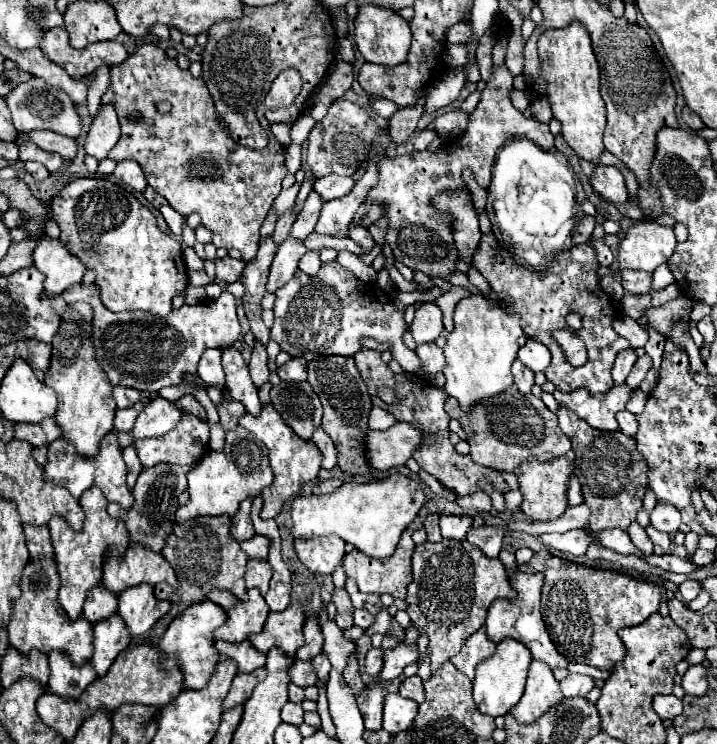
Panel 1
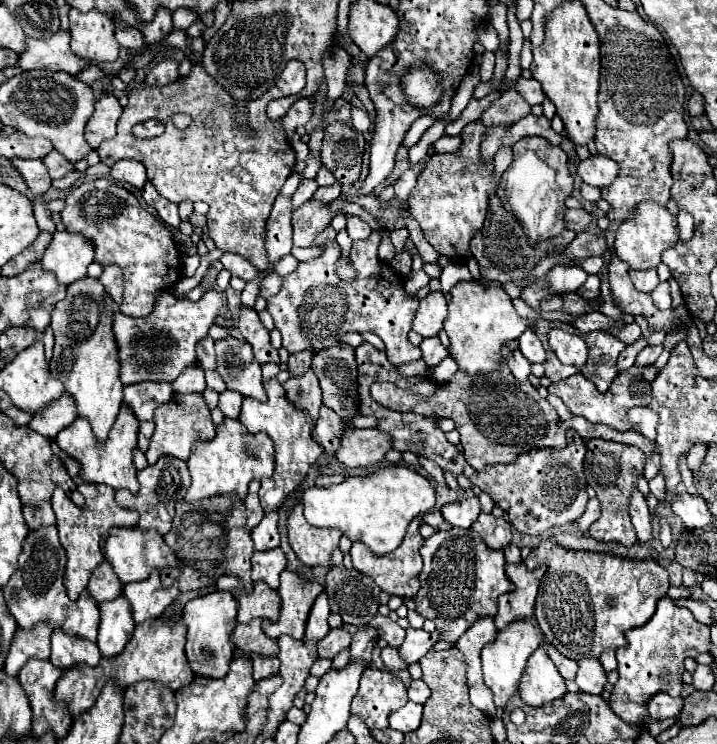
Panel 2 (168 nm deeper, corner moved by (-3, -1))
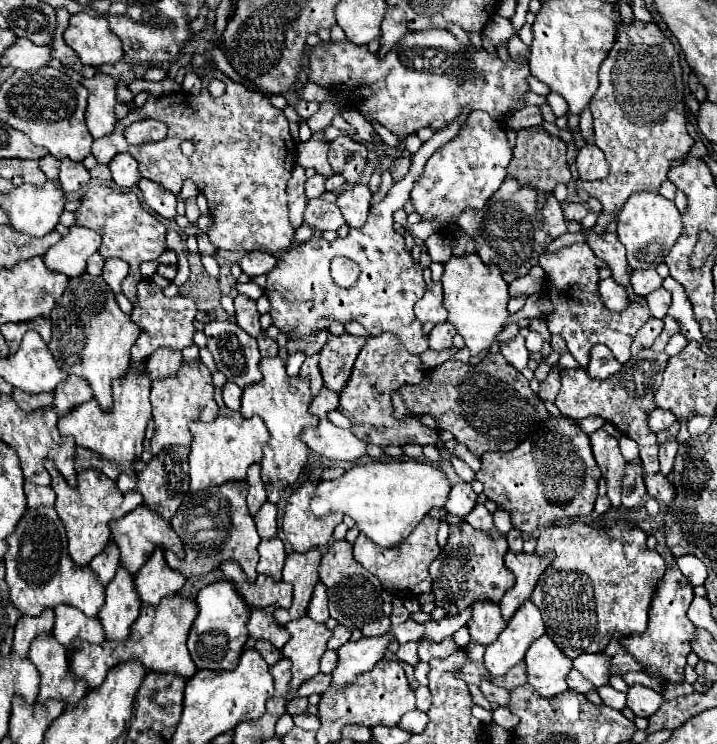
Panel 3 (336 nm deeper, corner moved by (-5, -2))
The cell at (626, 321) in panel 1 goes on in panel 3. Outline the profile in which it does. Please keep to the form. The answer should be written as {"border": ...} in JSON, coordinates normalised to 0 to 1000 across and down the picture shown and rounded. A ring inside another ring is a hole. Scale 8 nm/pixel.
{"border":[[[668,341],[629,344],[621,352],[615,379],[621,390],[618,411],[626,419],[626,433],[646,452],[649,465],[657,470],[657,478],[665,478],[668,473],[685,468],[690,452],[702,444],[710,425],[707,419],[710,392],[707,382],[699,374],[696,360],[690,355],[674,355]]]}

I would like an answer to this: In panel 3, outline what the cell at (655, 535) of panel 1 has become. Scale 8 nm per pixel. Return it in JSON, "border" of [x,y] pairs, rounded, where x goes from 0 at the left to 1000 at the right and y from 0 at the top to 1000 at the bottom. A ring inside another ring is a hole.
{"border":[[[908,468],[894,470],[888,478],[883,478],[861,503],[852,503],[844,511],[821,508],[816,495],[791,495],[782,497],[782,522],[774,535],[774,546],[782,551],[782,556],[794,562],[819,562],[819,559],[838,559],[847,567],[852,567],[858,575],[863,575],[866,583],[886,591],[891,597],[894,621],[897,621],[897,637],[914,637],[919,634],[919,618],[916,618],[916,583],[905,578],[905,554],[914,551],[911,532],[925,511],[925,497],[930,492],[933,478],[927,473],[911,473]]]}

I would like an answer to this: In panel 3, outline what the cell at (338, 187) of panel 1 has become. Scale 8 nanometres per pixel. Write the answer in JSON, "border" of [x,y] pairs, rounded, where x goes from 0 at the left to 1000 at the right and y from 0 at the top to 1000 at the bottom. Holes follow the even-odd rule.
{"border":[[[445,175],[434,183],[434,188],[420,191],[414,196],[414,218],[423,226],[437,223],[445,234],[450,237],[464,237],[464,228],[456,218],[456,202],[459,202],[459,188],[453,185],[453,175]]]}

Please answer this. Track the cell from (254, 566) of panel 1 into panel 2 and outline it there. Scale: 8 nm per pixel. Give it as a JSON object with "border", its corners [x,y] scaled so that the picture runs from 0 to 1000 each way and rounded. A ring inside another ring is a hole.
{"border":[[[389,735],[353,743],[350,757],[353,757],[353,781],[370,781],[378,792],[389,789],[389,773],[400,759],[400,751]]]}

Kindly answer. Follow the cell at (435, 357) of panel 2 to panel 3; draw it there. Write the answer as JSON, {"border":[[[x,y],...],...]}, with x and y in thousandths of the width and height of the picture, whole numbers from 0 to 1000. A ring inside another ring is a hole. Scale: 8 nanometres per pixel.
{"border":[[[618,433],[618,435],[609,435],[601,446],[598,446],[598,468],[601,470],[621,470],[621,468],[629,468],[629,457],[635,452],[635,444],[626,433]]]}

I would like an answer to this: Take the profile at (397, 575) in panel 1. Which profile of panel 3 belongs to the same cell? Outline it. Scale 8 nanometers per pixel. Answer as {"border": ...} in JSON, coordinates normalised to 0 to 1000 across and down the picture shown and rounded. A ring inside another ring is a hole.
{"border":[[[593,694],[582,704],[582,710],[565,723],[565,728],[559,728],[559,734],[551,734],[551,737],[531,737],[523,728],[517,728],[515,723],[509,723],[509,718],[501,718],[501,723],[492,731],[495,753],[509,766],[515,766],[520,774],[526,774],[534,793],[540,793],[543,798],[548,798],[548,801],[554,801],[559,806],[582,804],[584,798],[601,796],[598,758],[615,742],[615,737],[609,731],[609,710],[612,710],[612,699],[607,699],[601,694]]]}

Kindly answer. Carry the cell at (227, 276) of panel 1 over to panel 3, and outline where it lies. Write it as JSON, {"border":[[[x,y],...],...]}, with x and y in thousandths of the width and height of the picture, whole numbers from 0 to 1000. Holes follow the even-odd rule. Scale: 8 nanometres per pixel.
{"border":[[[347,339],[333,349],[333,358],[342,368],[361,371],[361,368],[375,368],[386,355],[386,347],[381,341],[370,341],[370,339]]]}

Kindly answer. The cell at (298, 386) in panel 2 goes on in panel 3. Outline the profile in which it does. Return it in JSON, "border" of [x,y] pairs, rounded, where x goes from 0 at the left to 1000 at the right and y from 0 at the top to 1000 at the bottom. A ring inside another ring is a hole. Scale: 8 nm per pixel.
{"border":[[[445,476],[431,478],[431,481],[423,487],[417,505],[431,508],[431,513],[434,513],[434,527],[437,527],[437,530],[442,530],[442,527],[448,524],[450,508],[448,508],[448,500],[445,500]]]}

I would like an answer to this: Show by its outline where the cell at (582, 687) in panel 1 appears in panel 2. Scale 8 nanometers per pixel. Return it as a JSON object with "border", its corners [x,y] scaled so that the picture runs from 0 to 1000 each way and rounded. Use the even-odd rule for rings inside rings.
{"border":[[[833,886],[808,888],[808,902],[805,902],[802,918],[805,918],[805,923],[808,923],[813,931],[838,934],[844,918],[847,918],[847,910],[844,910],[844,902],[841,902],[838,891],[835,891]]]}

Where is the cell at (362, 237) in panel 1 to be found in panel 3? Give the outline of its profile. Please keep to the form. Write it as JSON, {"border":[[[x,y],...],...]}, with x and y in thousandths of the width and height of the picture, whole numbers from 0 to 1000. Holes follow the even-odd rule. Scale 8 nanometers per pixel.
{"border":[[[492,247],[492,253],[473,258],[467,269],[484,296],[484,304],[490,306],[503,306],[509,301],[515,288],[515,272],[517,255],[512,247]]]}

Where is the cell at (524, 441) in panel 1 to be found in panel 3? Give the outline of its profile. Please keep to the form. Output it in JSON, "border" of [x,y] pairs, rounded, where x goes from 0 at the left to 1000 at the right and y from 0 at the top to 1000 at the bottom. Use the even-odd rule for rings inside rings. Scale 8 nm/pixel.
{"border":[[[688,473],[662,492],[629,484],[601,495],[584,516],[559,519],[556,530],[573,554],[604,559],[612,578],[629,581],[635,591],[649,597],[662,613],[682,605],[715,605],[766,559],[752,532],[738,522],[738,511],[710,492],[699,476]]]}

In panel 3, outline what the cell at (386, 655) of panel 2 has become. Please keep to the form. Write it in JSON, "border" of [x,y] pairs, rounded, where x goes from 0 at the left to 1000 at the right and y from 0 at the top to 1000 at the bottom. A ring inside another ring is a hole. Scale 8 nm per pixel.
{"border":[[[568,863],[562,868],[556,868],[554,874],[554,884],[573,892],[573,895],[582,895],[584,892],[584,882],[582,882],[582,868],[584,863]]]}

